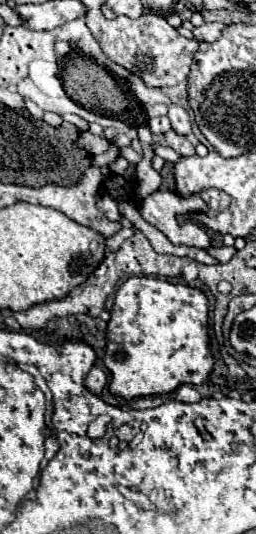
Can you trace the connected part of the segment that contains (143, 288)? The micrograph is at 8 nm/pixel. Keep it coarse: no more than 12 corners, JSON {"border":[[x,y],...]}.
{"border":[[129,277],[107,323],[111,395],[213,369],[207,297]]}

